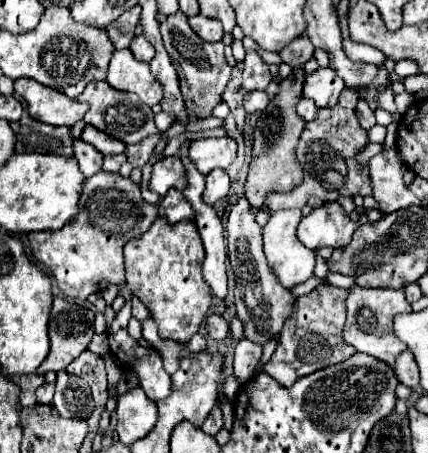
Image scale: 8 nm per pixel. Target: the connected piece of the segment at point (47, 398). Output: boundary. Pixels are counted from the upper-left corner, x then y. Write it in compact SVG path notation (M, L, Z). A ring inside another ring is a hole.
M44 383L36 389L36 397L38 397L38 403L46 403L50 405L52 403L52 395L54 395L54 383Z

